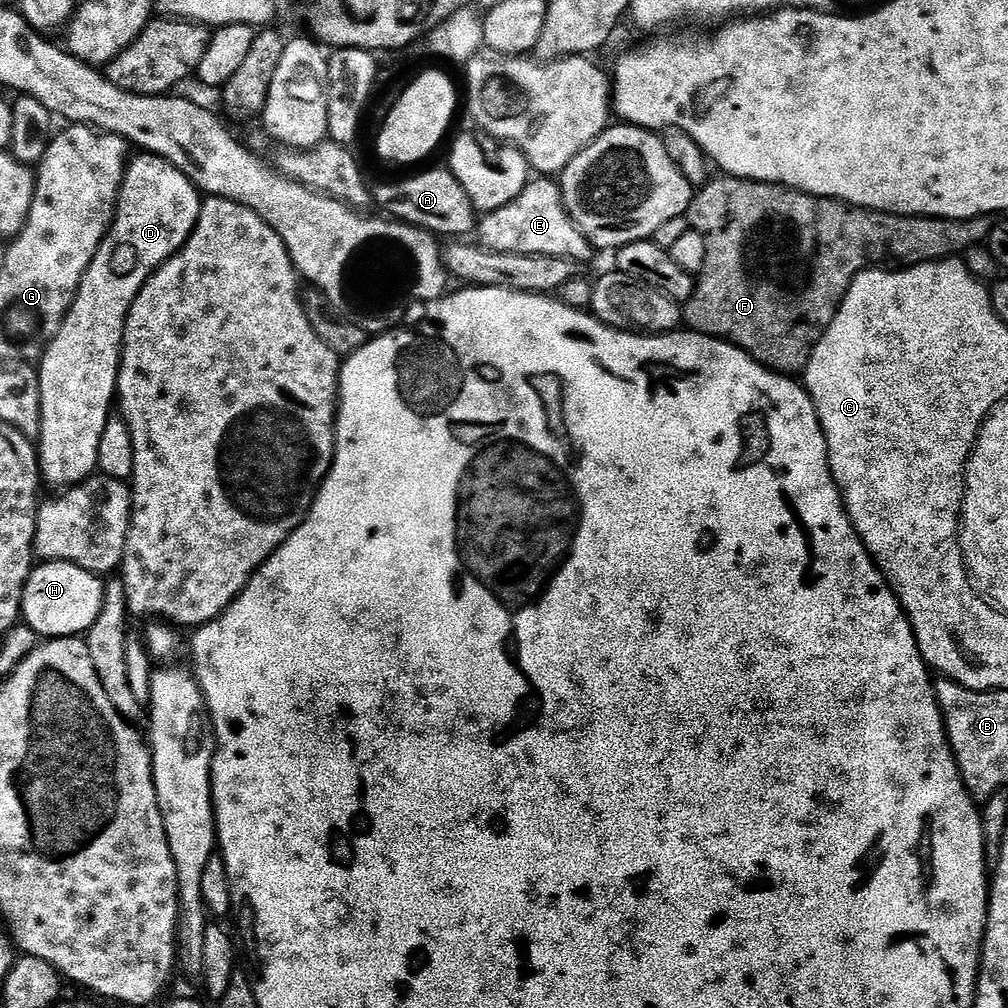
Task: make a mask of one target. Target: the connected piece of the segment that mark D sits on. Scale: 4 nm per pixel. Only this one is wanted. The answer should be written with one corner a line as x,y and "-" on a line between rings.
140,154
136,161
129,163
124,169
124,180
120,185
120,194
116,201
116,215
108,229
104,233
104,240
100,248
94,254
90,266
84,271
84,277
80,279
80,287
76,290
76,296
72,299
72,307
64,313
64,321
60,324
60,329
56,331
56,336
50,341
44,350
43,356
38,361
38,375
40,377
40,431
38,433
38,459
40,461
40,474
45,485
64,484
63,486
75,486
84,483
97,471
98,462
98,442
102,438
102,430
108,425
110,413
113,411
116,398
116,378
120,373
120,351
124,349
124,323
128,317
128,308
134,302
134,298
139,294
140,288
147,281
149,276
165,264
177,250
186,243
196,225
196,219
200,216
200,206
202,203
201,193
194,187
187,178
182,175
173,164
167,164
160,156
151,154

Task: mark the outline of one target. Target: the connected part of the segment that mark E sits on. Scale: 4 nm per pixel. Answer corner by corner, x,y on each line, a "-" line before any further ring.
536,178
522,189
518,198
496,212
487,213
479,221
479,247
490,252
509,252
510,254
530,254
531,256
553,256
563,260
579,262
594,255
594,249
575,228
558,199
558,188
548,178

